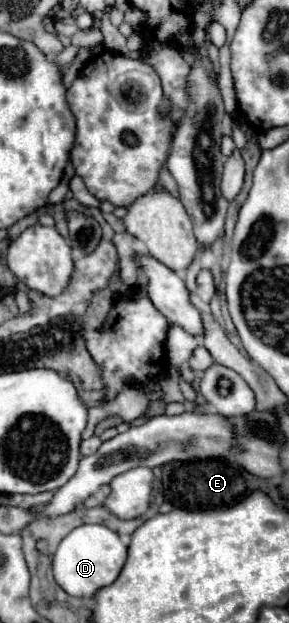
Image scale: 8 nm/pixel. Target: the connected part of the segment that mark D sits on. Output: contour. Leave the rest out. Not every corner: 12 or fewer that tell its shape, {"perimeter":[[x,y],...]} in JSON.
{"perimeter":[[81,525],[57,547],[53,573],[73,597],[111,585],[127,547],[105,525]]}

